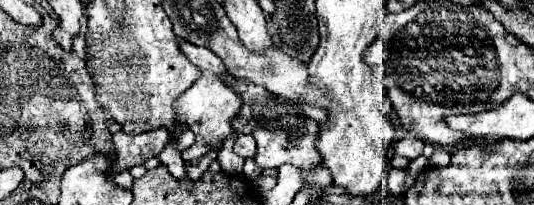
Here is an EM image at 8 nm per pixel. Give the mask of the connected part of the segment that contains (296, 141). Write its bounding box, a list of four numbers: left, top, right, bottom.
[223,73,321,169]

